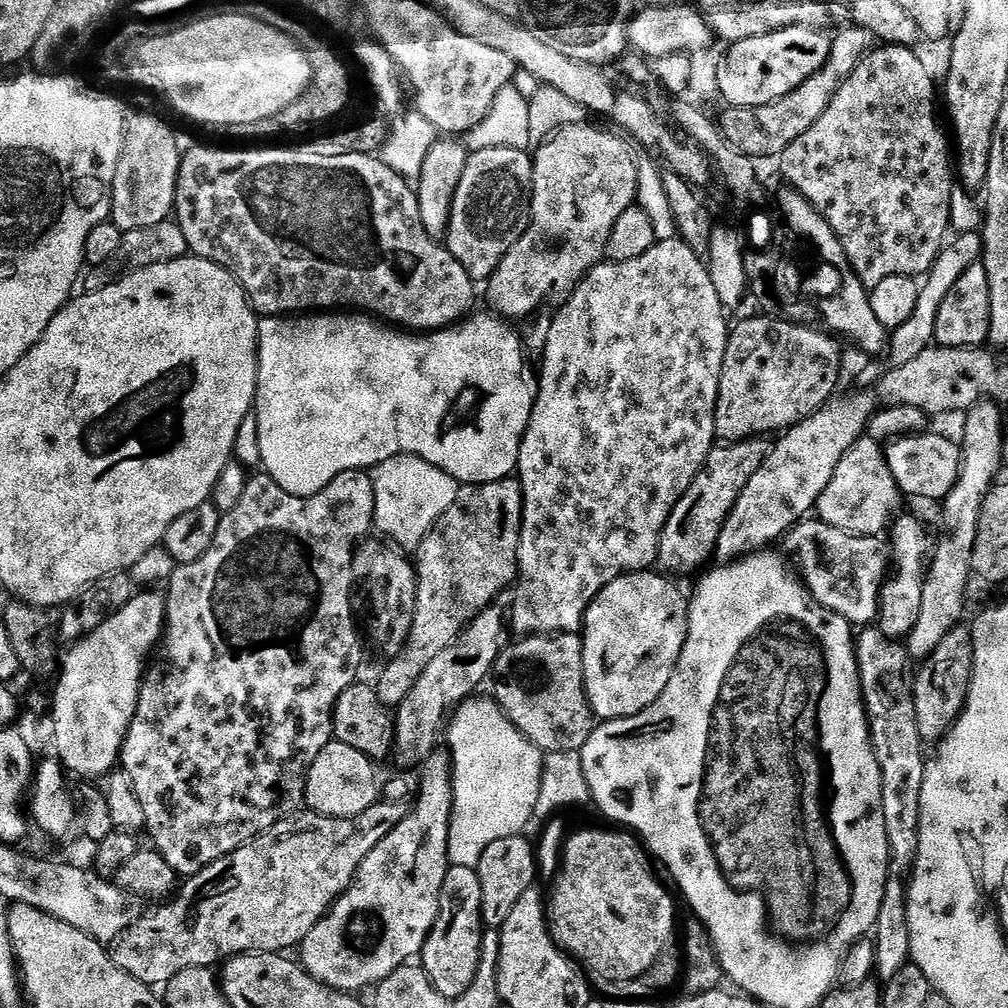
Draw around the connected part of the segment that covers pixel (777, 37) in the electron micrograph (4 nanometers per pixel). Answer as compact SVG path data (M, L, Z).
M785 28L764 36L737 39L729 47L718 70L719 99L733 108L766 106L779 97L794 93L804 79L804 40L806 32L788 32Z

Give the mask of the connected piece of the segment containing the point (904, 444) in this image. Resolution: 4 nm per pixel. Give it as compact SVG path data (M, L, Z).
M928 433L906 435L891 441L884 450L885 460L905 497L914 496L940 502L957 482L962 467L961 447L940 434Z

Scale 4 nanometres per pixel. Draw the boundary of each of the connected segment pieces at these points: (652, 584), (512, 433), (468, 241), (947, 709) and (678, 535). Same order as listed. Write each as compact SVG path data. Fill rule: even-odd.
M656 570L627 572L607 584L594 597L592 605L584 611L584 688L588 691L588 704L601 721L625 720L639 712L645 712L666 690L676 663L680 661L688 637L690 600L687 595L680 593L678 585L671 584L668 580L660 580L659 575L661 573Z
M293 314L291 316L265 316L258 323L258 338L256 343L258 351L256 353L256 402L254 405L254 420L256 416L256 444L260 447L260 460L264 463L263 471L274 482L278 482L278 486L282 486L282 490L286 490L295 496L313 496L322 491L327 484L334 478L345 475L350 472L358 472L361 470L372 470L377 465L384 464L397 457L420 457L426 462L437 467L438 470L444 471L446 475L450 475L461 485L466 484L489 484L490 482L498 482L499 480L507 480L516 472L516 463L520 457L520 443L524 440L524 431L528 429L528 423L532 417L532 411L536 405L536 394L538 391L537 381L534 379L534 372L528 369L528 360L524 357L524 344L520 341L520 336L511 328L507 319L501 318L499 315L492 316L476 316L469 315L467 318L461 319L459 322L439 330L429 331L427 334L413 334L408 330L397 330L395 327L389 326L387 323L381 322L379 319L373 318L368 314Z
M488 148L475 150L467 157L465 162L465 172L462 174L461 181L458 182L457 192L454 194L452 212L449 214L448 231L446 235L446 247L450 254L454 254L454 258L458 258L458 262L462 262L464 269L472 275L473 281L484 282L492 277L496 268L502 262L502 258L506 258L506 254L514 246L514 242L518 242L518 238L523 234L524 229L528 226L530 219L530 209L532 207L532 156L522 149L506 149L506 148Z
M956 627L938 646L927 660L919 665L919 672L913 679L915 698L915 720L923 741L938 742L955 724L964 708L968 695L968 684L972 680L973 642L963 627Z
M745 438L727 446L713 447L707 462L674 506L660 534L658 564L665 573L696 572L707 560L715 557L716 543L736 499L742 494L746 482L750 482L750 478L773 454L773 441L768 440L771 439Z

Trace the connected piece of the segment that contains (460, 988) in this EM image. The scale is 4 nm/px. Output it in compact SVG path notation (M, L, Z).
M451 865L442 882L440 913L432 933L426 938L422 953L422 967L428 981L448 1000L465 996L480 974L486 927L482 912L482 883L476 868Z

